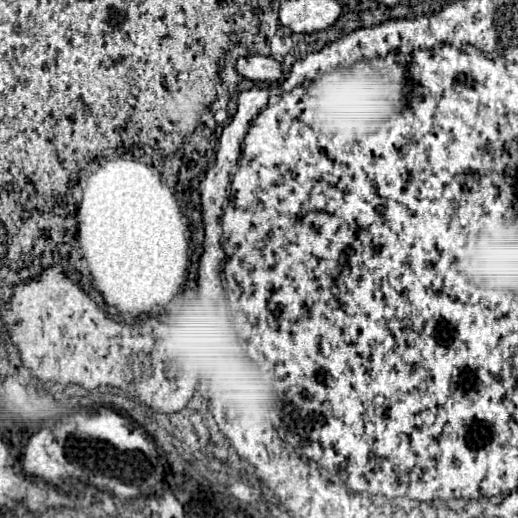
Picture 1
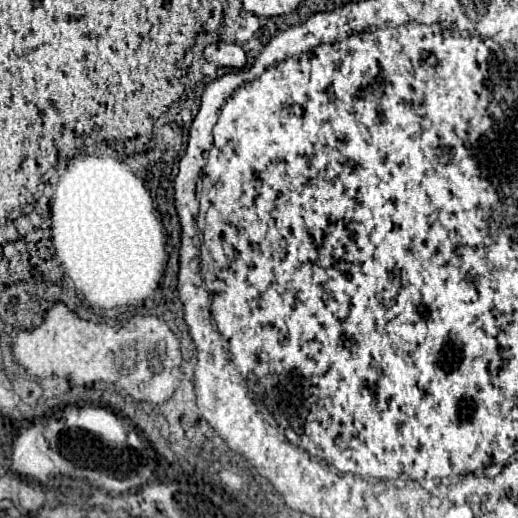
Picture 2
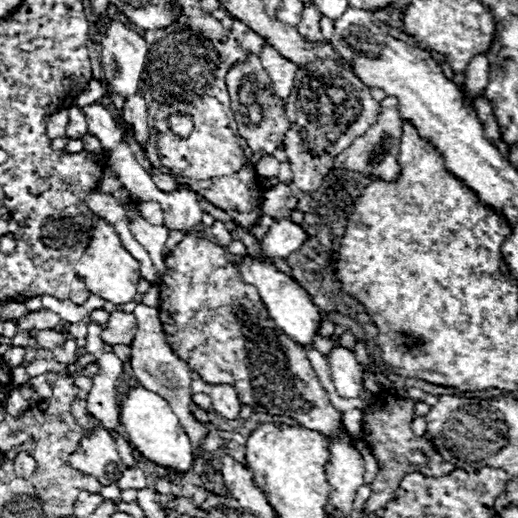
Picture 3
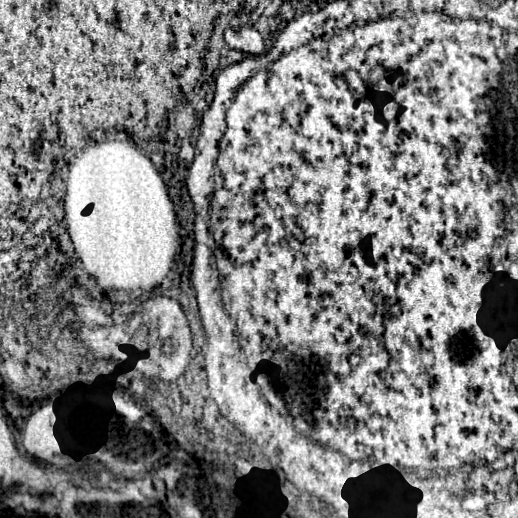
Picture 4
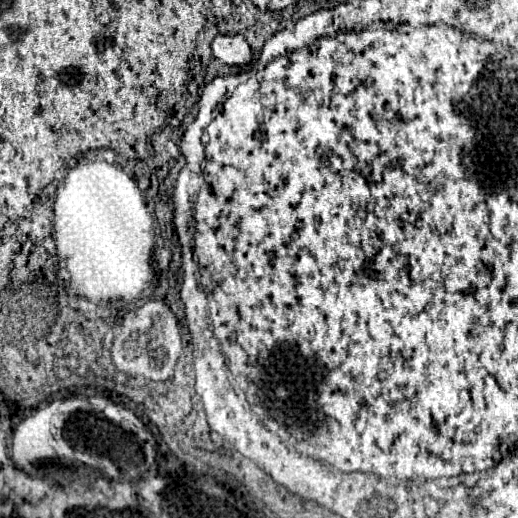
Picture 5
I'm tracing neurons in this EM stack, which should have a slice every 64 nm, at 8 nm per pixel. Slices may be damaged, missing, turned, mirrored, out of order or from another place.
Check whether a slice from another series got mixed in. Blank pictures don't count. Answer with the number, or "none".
3

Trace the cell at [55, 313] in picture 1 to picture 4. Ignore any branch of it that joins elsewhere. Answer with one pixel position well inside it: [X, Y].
[157, 342]

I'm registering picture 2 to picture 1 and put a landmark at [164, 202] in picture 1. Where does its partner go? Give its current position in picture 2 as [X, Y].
[138, 197]

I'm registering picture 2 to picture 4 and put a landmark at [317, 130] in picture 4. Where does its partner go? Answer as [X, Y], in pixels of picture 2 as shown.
[302, 143]

